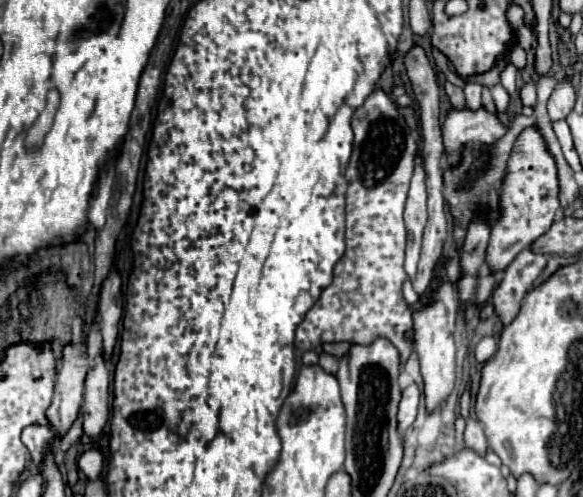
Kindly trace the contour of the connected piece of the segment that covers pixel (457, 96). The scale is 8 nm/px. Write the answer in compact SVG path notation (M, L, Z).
M445 83L445 91L449 95L449 101L453 107L465 107L465 97L463 97L463 89L459 89L453 83Z

